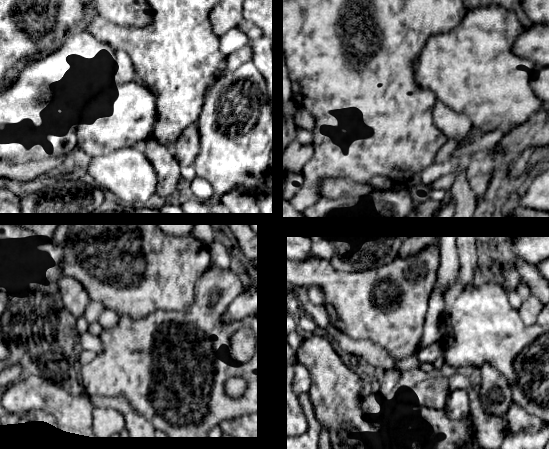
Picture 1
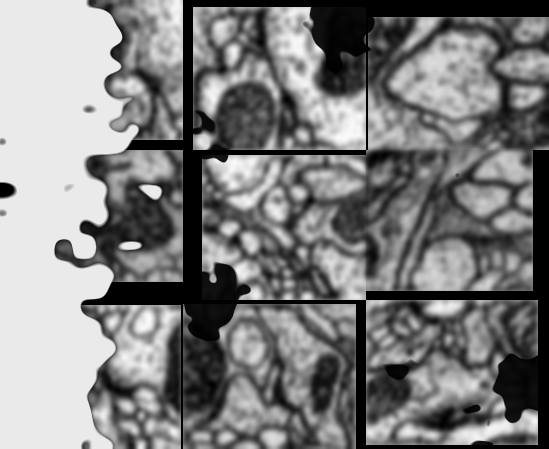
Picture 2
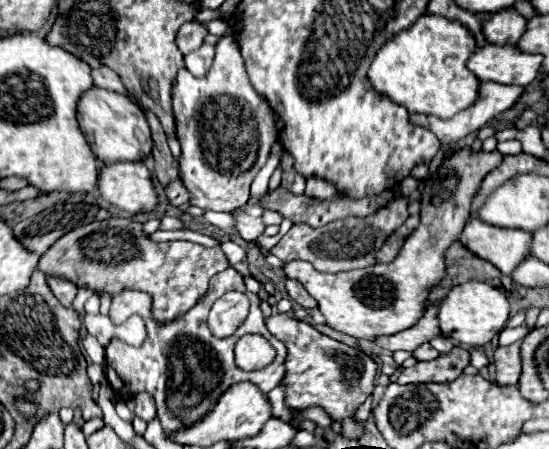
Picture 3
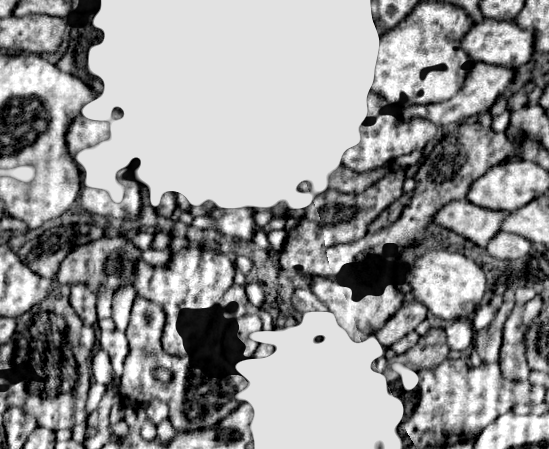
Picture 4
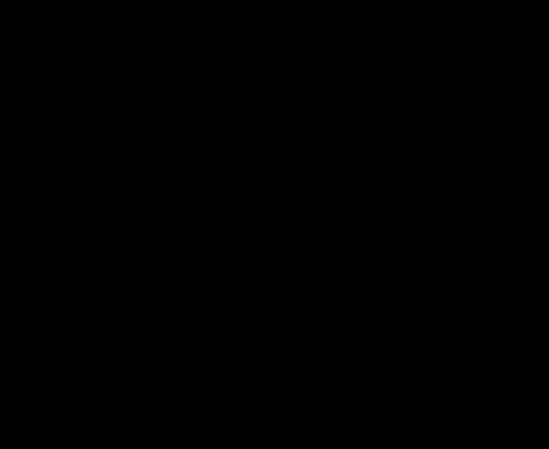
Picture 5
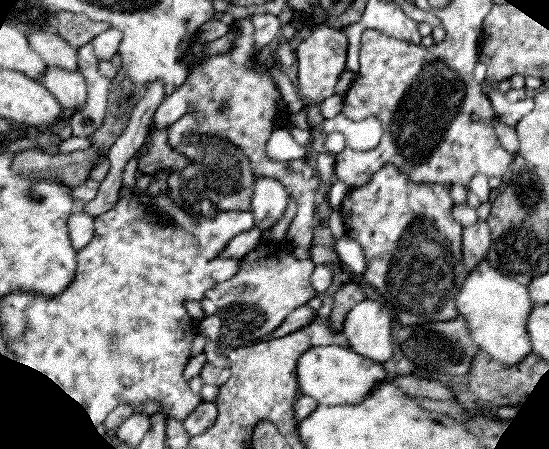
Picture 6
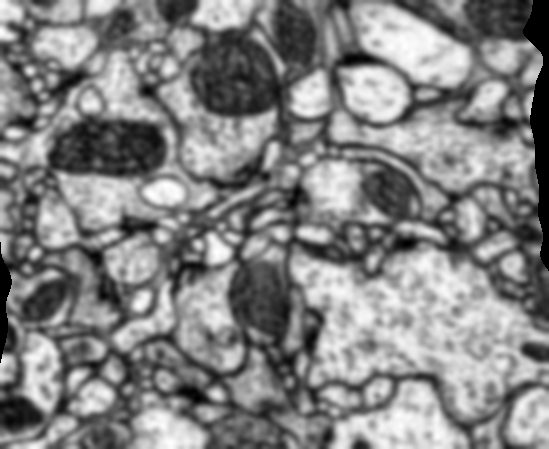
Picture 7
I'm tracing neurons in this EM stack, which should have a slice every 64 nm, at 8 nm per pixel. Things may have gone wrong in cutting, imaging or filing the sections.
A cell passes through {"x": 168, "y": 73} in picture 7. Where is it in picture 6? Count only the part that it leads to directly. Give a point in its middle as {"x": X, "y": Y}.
{"x": 466, "y": 213}

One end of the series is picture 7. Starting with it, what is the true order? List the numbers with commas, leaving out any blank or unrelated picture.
7, 6, 1, 2, 3, 4

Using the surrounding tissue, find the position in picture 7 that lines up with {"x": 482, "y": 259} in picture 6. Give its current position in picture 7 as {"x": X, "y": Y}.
{"x": 198, "y": 18}

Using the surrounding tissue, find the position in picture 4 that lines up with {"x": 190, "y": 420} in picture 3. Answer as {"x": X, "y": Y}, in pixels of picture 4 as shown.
{"x": 205, "y": 435}

